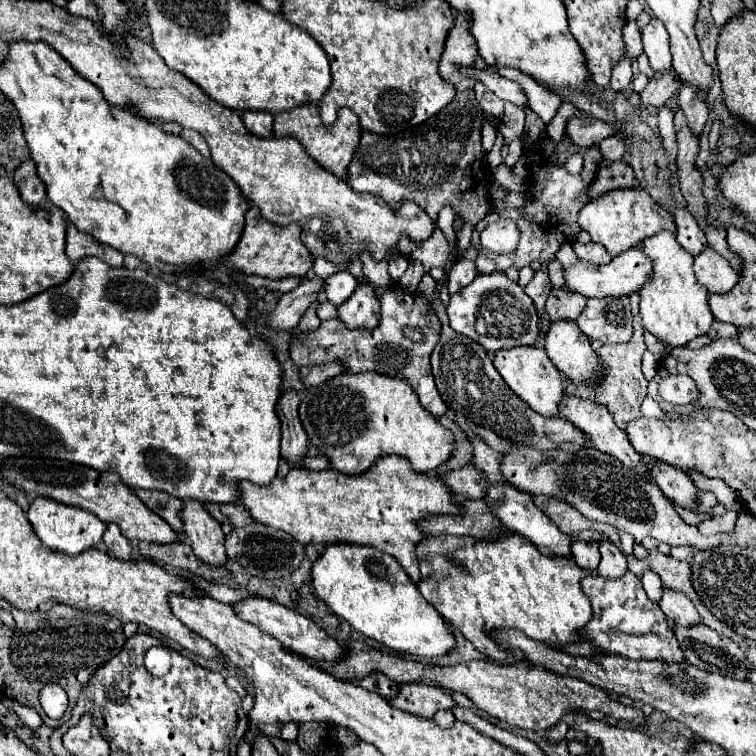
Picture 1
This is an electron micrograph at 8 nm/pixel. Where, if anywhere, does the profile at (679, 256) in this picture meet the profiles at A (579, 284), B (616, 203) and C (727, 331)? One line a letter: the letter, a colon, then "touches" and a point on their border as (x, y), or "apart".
A: touches (651, 266)
B: touches (657, 233)
C: touches (710, 326)

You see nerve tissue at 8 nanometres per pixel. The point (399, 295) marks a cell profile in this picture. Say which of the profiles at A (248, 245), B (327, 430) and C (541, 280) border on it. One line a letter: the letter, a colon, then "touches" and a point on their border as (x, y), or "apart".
A: apart
B: touches (401, 380)
C: apart

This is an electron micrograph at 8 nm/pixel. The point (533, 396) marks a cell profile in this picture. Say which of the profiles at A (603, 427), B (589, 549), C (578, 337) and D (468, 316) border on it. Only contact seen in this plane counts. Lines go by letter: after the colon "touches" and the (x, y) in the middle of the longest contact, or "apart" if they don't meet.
A: touches (558, 403)
B: apart
C: touches (552, 361)
D: touches (515, 347)

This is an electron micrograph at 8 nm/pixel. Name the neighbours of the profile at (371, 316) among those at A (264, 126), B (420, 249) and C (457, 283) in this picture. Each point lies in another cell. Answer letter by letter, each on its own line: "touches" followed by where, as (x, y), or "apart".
A: apart
B: apart
C: apart

